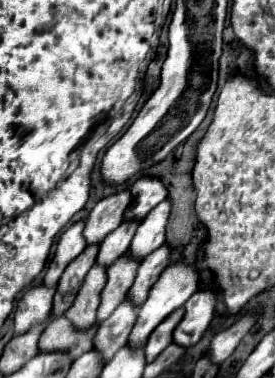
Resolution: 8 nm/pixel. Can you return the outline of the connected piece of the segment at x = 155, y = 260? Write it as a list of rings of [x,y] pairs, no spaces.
[[[161,245],[161,249],[155,249],[153,253],[149,253],[149,257],[145,257],[145,261],[141,261],[141,267],[137,271],[135,283],[129,289],[129,295],[133,295],[133,301],[137,301],[137,305],[141,305],[147,299],[147,289],[157,281],[159,273],[169,265],[169,245]]]

